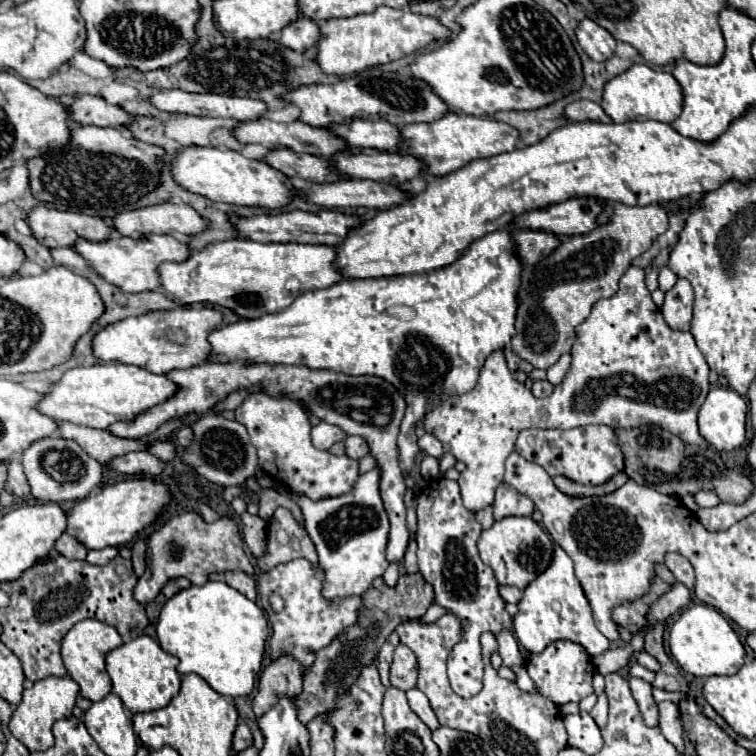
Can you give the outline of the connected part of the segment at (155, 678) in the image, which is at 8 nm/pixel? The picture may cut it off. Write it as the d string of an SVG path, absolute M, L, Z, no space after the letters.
M146 634L124 642L106 656L106 670L112 678L112 692L132 712L150 712L164 708L180 690L180 674L176 672L178 658L166 654L158 642Z

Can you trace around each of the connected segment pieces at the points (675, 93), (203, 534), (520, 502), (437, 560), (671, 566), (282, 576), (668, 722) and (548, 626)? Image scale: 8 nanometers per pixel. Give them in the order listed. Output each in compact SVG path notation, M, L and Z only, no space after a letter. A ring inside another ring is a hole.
M634 64L626 72L606 82L602 94L602 108L616 124L628 120L658 120L670 124L682 112L680 84L676 84L676 78L668 72L654 70L646 64Z
M196 512L178 514L150 534L148 564L150 564L150 574L144 572L134 588L134 600L140 604L150 604L160 594L160 590L168 580L180 576L188 578L194 586L204 586L208 582L208 576L214 572L222 574L222 572L242 570L254 576L254 564L246 556L244 540L240 536L238 524L232 518L222 518L214 524L206 524Z
M500 484L496 488L496 500L494 500L494 518L506 518L506 516L532 516L534 502L520 494L516 488L508 484Z
M438 478L418 494L418 570L424 580L434 588L434 604L446 608L446 612L460 618L462 638L452 648L448 658L448 680L458 696L476 696L482 688L482 632L500 632L512 628L512 618L506 612L506 602L502 600L490 566L486 566L480 556L476 542L480 538L482 526L476 522L474 512L462 504L458 482Z
M670 552L664 556L664 564L668 566L668 570L674 574L674 578L682 584L686 584L688 588L694 588L694 568L690 566L690 562L676 554L676 552Z
M306 558L278 564L276 568L268 572L258 572L256 576L258 594L262 600L260 604L272 626L272 638L270 638L272 656L270 658L278 660L284 654L292 656L300 662L302 674L310 670L314 662L314 652L328 646L346 628L354 626L360 620L360 612L362 612L362 596L344 596L344 598L326 600L322 596L322 582L324 582L324 570L320 566L318 568L312 566L312 562ZM270 592L278 592L284 598L286 608L282 612L272 612L270 606L264 606Z
M660 702L660 730L664 738L682 754L684 752L684 732L680 724L680 710L674 702Z
M556 546L554 560L550 568L540 574L526 590L518 602L518 616L514 618L514 636L518 644L530 652L540 654L548 644L556 640L570 640L580 644L590 656L598 656L610 648L610 640L596 628L592 618L592 608L574 576L574 566L570 556Z

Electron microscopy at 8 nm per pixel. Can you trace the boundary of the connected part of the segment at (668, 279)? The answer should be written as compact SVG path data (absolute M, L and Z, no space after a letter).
M668 266L660 268L660 272L658 272L658 288L662 292L668 292L676 284L676 280L678 280L678 276Z

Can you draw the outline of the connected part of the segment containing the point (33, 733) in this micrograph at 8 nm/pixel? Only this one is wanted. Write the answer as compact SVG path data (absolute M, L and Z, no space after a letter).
M48 676L48 678L42 678L38 682L34 682L34 686L30 690L24 690L22 702L16 706L16 710L12 714L10 732L30 752L48 750L54 744L52 724L56 720L60 720L60 718L70 718L72 716L72 708L74 708L74 702L76 702L78 692L80 692L80 688L78 688L78 684L70 676L66 676L66 678Z

